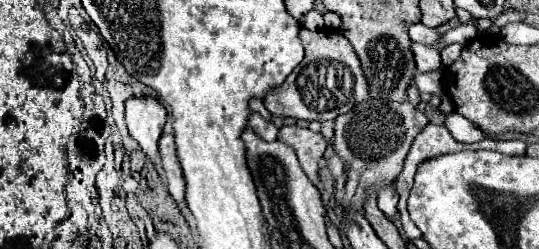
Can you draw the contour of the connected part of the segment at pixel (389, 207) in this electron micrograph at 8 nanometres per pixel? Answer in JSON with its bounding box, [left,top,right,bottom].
[378,184,398,220]

